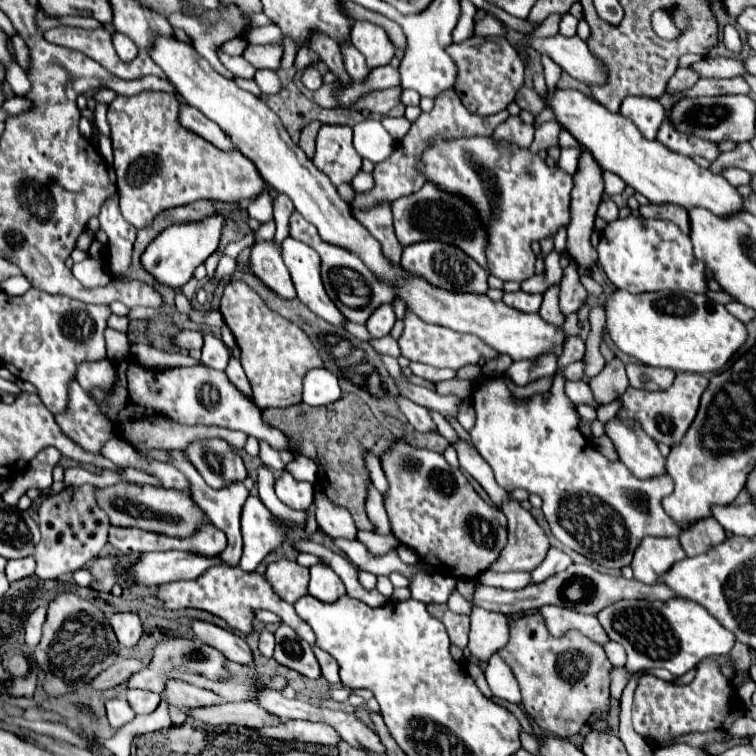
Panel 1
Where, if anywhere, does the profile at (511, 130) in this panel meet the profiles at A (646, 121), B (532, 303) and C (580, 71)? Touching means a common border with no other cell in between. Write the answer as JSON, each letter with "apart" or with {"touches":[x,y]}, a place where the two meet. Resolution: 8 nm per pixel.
{"A":"apart","B":"apart","C":"apart"}

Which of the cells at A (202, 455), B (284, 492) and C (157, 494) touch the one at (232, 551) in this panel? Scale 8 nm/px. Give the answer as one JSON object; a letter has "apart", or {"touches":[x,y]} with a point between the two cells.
{"A":{"touches":[203,477]},"B":"apart","C":{"touches":[201,509]}}

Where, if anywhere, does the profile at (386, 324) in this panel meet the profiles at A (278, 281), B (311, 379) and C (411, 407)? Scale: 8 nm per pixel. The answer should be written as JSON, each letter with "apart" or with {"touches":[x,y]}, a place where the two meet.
{"A":"apart","B":"apart","C":"apart"}

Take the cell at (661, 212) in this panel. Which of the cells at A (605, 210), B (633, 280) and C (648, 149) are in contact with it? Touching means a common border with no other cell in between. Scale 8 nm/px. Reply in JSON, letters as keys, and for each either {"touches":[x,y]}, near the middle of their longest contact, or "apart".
{"A":"apart","B":{"touches":[669,221]},"C":{"touches":[670,203]}}

